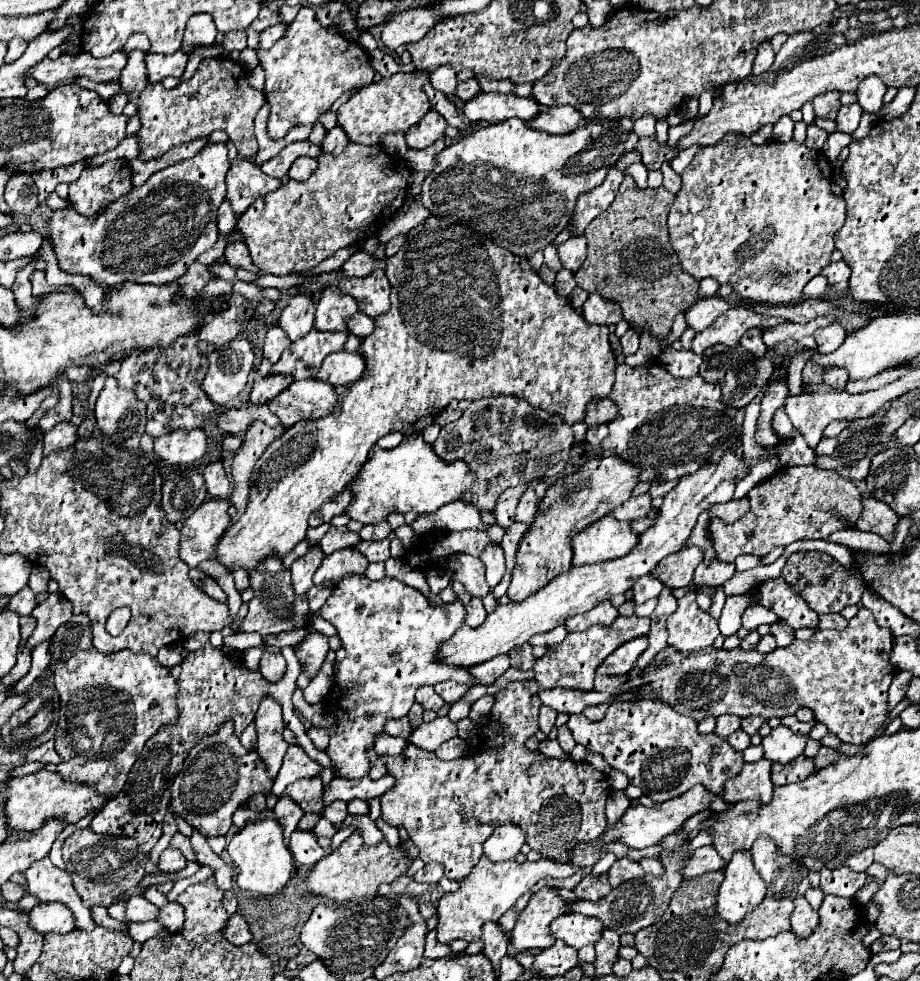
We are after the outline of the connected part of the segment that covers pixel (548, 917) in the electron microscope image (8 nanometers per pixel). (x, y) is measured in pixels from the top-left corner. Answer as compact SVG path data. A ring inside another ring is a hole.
M543 886L541 890L537 890L529 904L521 910L511 932L513 948L517 952L549 948L555 942L549 924L561 914L565 914L565 902L553 892L553 888Z

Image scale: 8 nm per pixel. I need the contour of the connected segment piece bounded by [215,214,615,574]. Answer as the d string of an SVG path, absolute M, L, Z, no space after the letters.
M429 216L421 226L413 228L407 234L407 242L403 244L401 252L397 252L395 256L385 260L385 274L391 282L391 308L387 314L375 318L375 332L369 334L363 344L361 344L361 354L365 356L367 368L363 372L363 376L353 382L347 388L347 394L341 400L341 410L333 416L327 416L325 420L317 422L317 420L303 420L301 424L295 424L293 428L287 428L277 440L273 440L273 444L269 444L269 448L261 454L261 458L257 460L257 468L253 468L253 482L251 482L251 490L249 490L249 504L245 508L245 514L233 522L225 534L221 536L221 540L217 542L215 548L215 558L219 560L219 564L223 564L229 572L233 572L235 568L243 568L247 574L253 572L263 560L267 560L269 556L287 556L293 546L297 542L301 542L307 534L307 520L309 516L329 498L337 496L339 492L343 492L347 488L347 484L357 476L357 472L361 470L361 464L365 464L369 450L375 446L375 442L389 434L389 432L401 432L403 436L409 434L419 434L425 430L425 426L433 424L435 416L441 414L441 410L451 402L451 400L481 400L481 398L491 398L497 394L513 394L517 398L525 398L529 404L549 412L549 414L559 414L567 424L573 424L577 420L585 418L585 408L591 400L599 400L609 396L613 382L615 382L615 356L609 348L609 330L605 326L591 326L583 320L581 314L577 314L573 310L573 306L569 304L569 300L561 298L555 294L553 286L547 286L537 272L531 270L531 266L527 264L525 258L519 258L515 254L509 254L505 248L495 246L491 240L487 240L483 234L475 232L473 228L467 228L463 224L449 224L437 216Z

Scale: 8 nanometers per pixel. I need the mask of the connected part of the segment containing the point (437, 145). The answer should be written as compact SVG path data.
M441 138L441 140L433 142L429 148L423 148L423 150L409 148L407 154L405 154L405 162L413 172L429 172L435 166L435 154L439 154L445 146L447 146L447 142Z

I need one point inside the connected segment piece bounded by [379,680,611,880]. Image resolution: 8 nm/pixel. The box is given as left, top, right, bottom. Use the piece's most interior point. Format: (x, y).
(450, 808)

